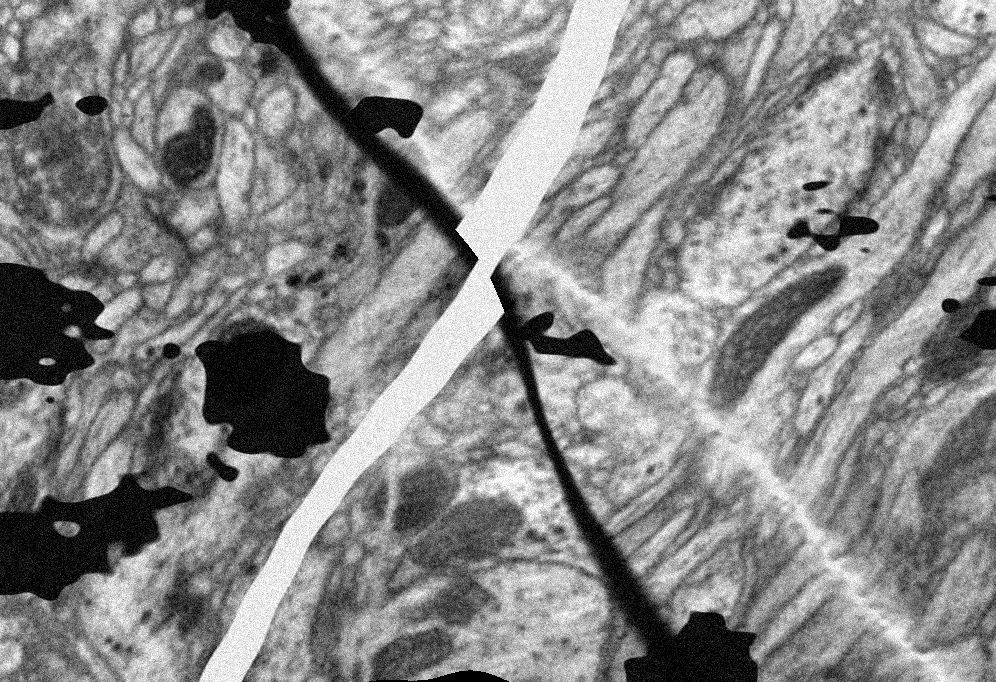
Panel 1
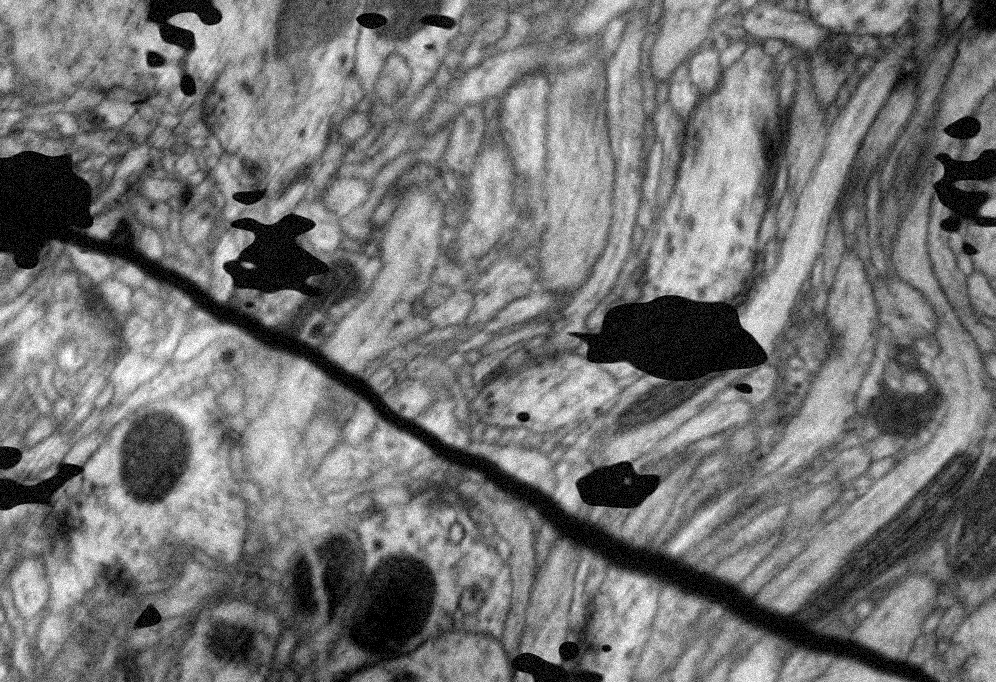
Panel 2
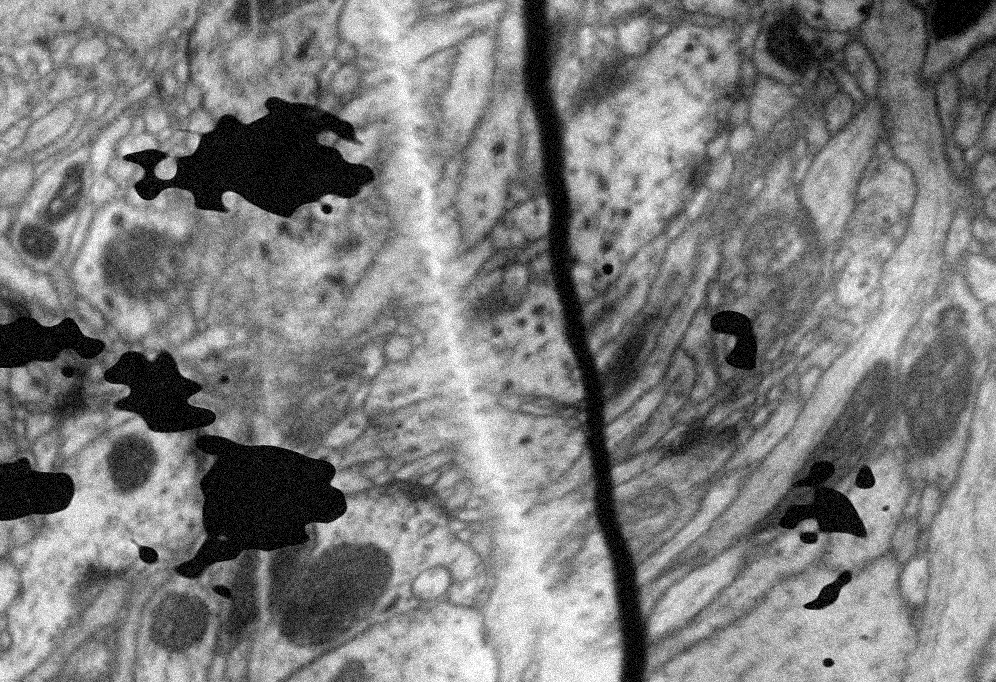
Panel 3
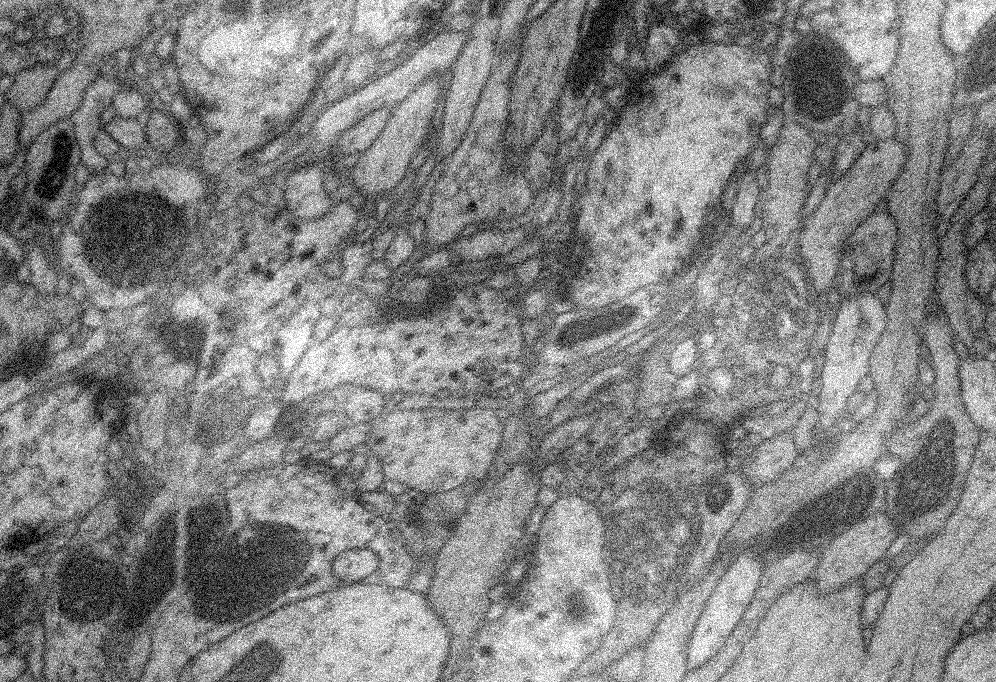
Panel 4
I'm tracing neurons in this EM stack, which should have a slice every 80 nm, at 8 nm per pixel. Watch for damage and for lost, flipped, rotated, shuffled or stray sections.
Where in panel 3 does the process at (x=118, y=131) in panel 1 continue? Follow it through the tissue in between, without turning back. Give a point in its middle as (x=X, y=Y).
(x=10, y=271)

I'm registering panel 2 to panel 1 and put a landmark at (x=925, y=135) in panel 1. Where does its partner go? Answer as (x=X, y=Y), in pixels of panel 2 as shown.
(x=795, y=205)

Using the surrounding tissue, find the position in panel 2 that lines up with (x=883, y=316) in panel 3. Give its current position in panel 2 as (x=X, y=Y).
(x=954, y=416)

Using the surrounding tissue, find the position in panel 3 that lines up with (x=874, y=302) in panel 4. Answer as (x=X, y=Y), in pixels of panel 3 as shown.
(x=893, y=227)

